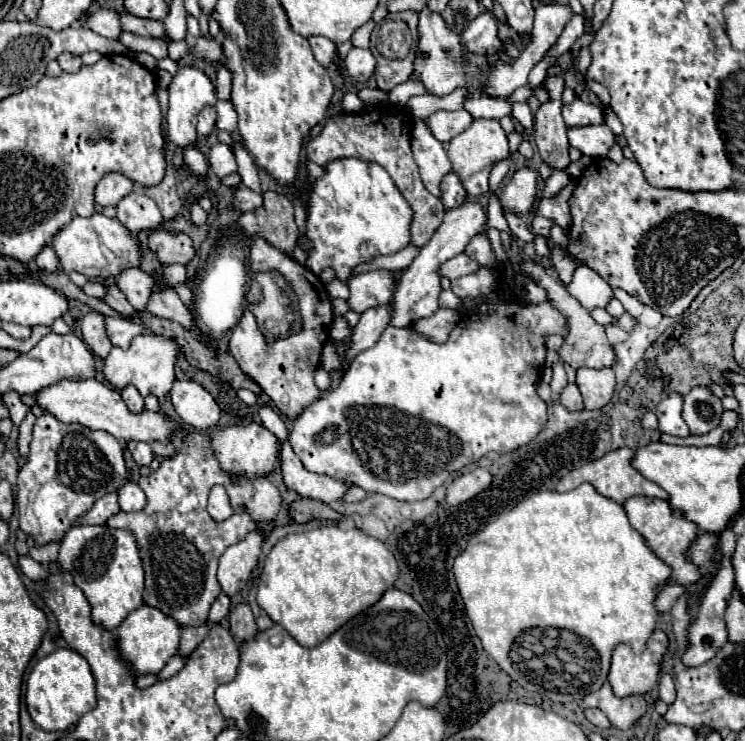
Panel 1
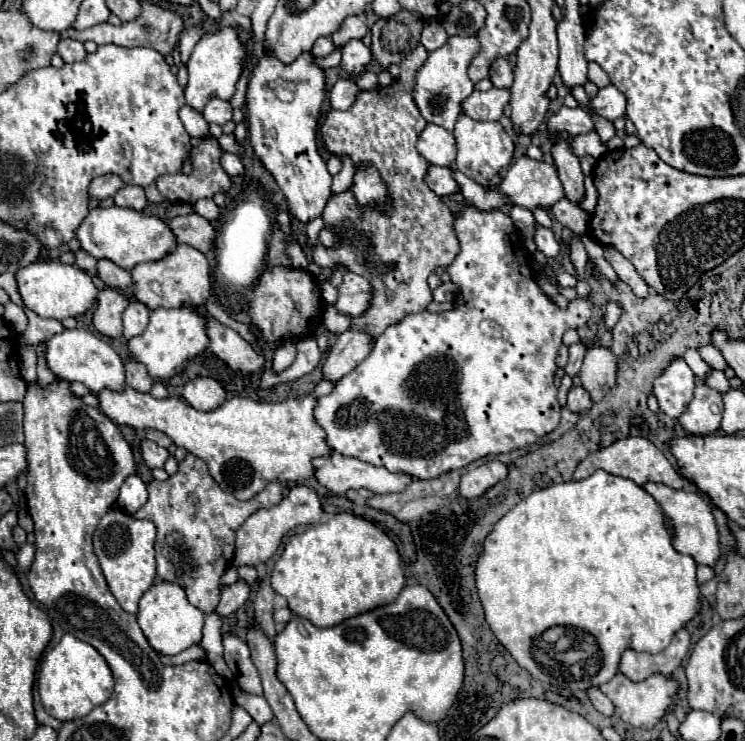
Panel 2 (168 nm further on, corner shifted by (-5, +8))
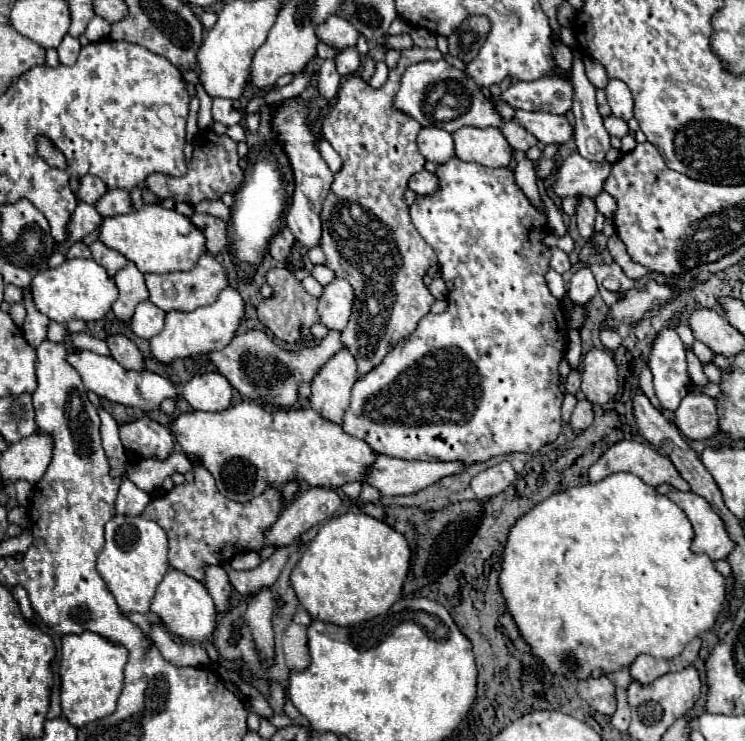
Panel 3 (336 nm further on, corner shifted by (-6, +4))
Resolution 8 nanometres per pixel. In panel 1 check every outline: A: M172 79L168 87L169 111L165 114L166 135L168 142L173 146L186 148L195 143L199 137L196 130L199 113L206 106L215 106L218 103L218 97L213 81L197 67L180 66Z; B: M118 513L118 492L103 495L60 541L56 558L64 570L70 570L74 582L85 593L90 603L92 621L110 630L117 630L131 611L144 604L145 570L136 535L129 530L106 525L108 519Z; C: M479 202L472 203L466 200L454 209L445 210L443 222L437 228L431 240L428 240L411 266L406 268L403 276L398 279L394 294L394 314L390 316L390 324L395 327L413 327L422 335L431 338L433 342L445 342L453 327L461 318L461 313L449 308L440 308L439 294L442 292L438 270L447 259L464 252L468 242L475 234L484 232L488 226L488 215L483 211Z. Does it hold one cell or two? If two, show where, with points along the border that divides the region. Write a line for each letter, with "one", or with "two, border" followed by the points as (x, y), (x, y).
A: one
B: two, border (105, 524), (81, 524), (74, 526)
C: two, border (440, 308), (429, 316), (419, 318), (411, 326)

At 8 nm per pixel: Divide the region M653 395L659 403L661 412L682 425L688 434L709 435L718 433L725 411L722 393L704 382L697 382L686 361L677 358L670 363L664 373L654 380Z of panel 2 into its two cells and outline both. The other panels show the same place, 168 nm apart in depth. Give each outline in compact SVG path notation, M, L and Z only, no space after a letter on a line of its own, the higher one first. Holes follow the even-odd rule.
M683 358L674 359L653 384L653 395L661 412L674 420L680 418L693 399L696 385L696 377L686 361Z
M697 382L693 399L676 421L688 434L718 433L725 411L722 393L704 382Z

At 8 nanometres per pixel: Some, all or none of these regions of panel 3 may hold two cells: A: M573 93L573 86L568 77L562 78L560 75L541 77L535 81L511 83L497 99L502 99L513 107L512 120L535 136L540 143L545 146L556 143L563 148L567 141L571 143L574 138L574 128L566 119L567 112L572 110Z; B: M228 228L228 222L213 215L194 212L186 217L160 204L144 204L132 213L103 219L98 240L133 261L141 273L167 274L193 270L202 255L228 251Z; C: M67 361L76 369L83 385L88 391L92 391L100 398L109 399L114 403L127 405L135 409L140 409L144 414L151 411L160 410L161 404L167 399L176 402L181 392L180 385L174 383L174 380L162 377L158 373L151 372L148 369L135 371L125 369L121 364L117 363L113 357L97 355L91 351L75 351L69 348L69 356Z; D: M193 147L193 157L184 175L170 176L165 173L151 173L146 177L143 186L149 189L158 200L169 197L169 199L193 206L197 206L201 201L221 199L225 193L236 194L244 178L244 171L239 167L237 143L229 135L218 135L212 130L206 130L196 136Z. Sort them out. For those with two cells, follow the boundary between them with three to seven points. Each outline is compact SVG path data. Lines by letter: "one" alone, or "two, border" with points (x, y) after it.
A: two, border (513, 109), (541, 110), (565, 116)
B: two, border (190, 217), (189, 219), (203, 233), (208, 253)
C: one
D: one

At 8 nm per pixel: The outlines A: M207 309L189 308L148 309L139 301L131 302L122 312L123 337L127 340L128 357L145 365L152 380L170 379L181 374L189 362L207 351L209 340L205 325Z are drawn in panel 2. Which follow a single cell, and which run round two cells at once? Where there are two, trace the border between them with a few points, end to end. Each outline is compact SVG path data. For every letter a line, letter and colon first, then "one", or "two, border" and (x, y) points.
A: two, border (151, 310), (143, 331), (127, 340)

